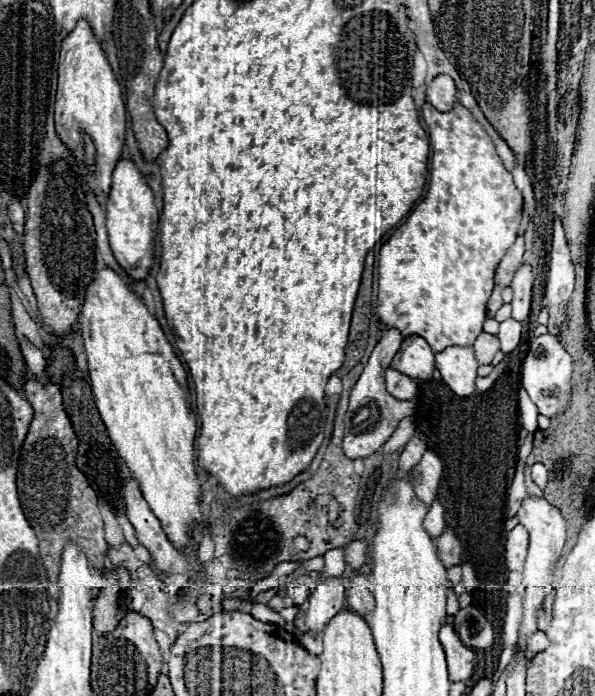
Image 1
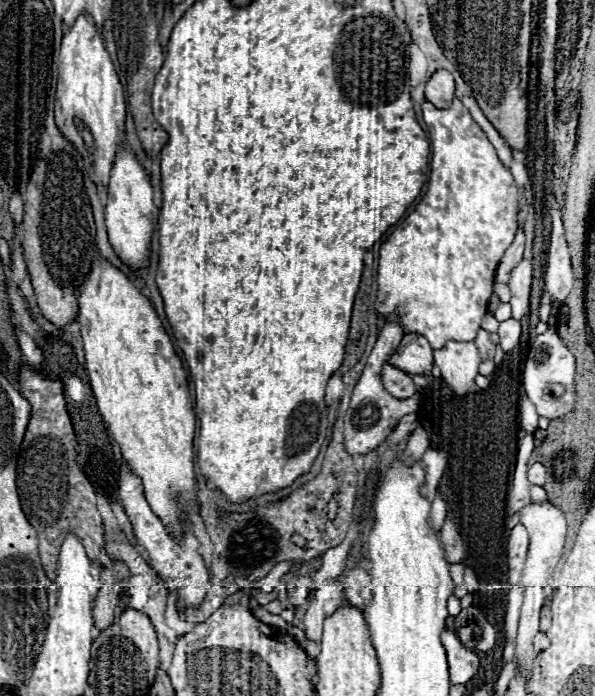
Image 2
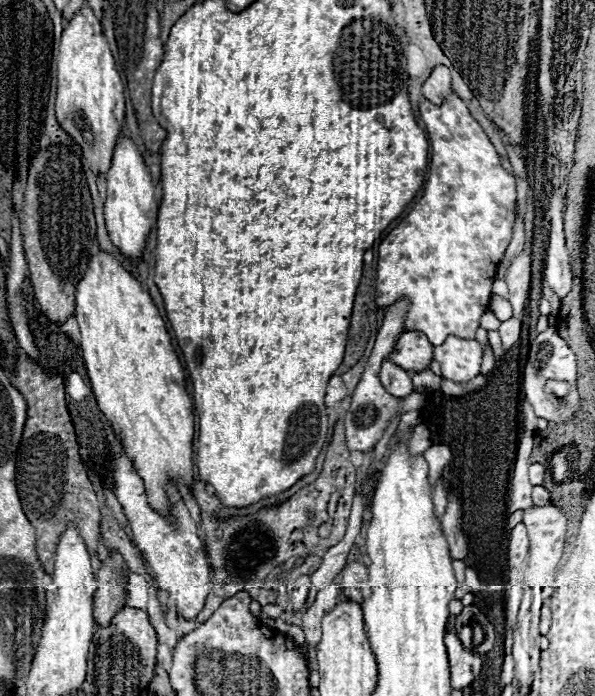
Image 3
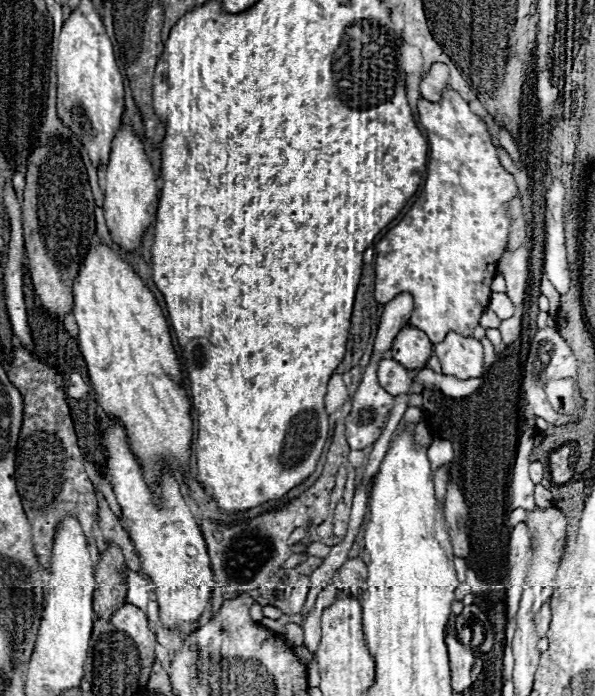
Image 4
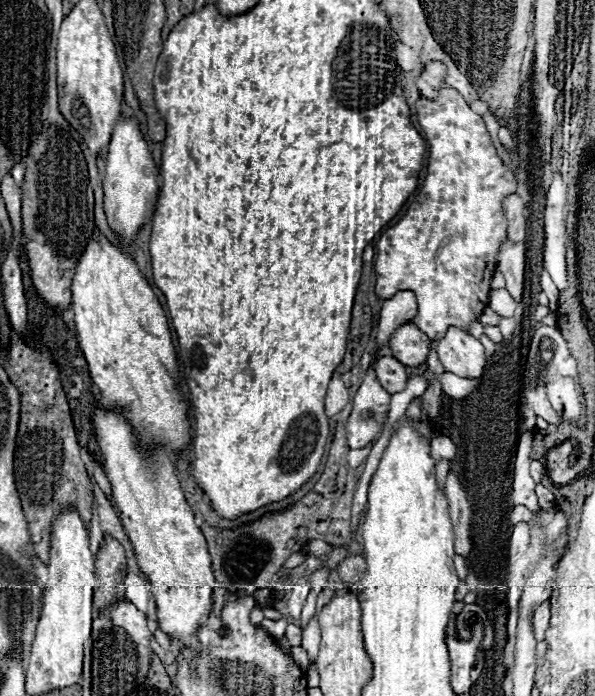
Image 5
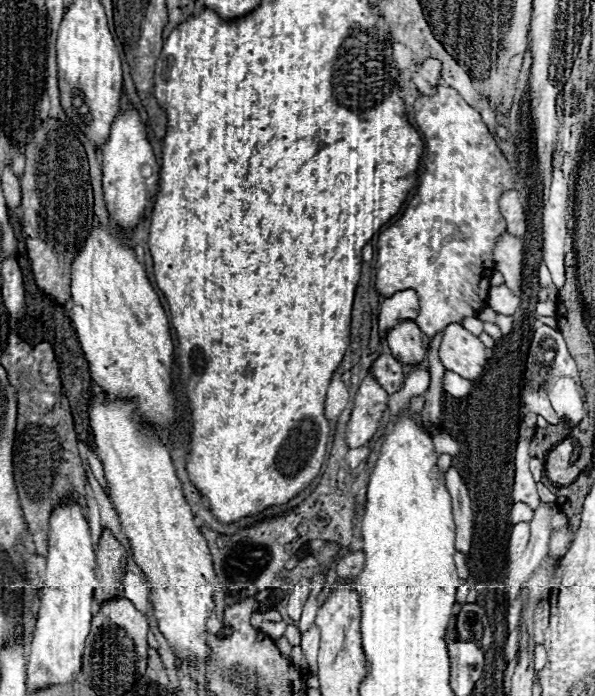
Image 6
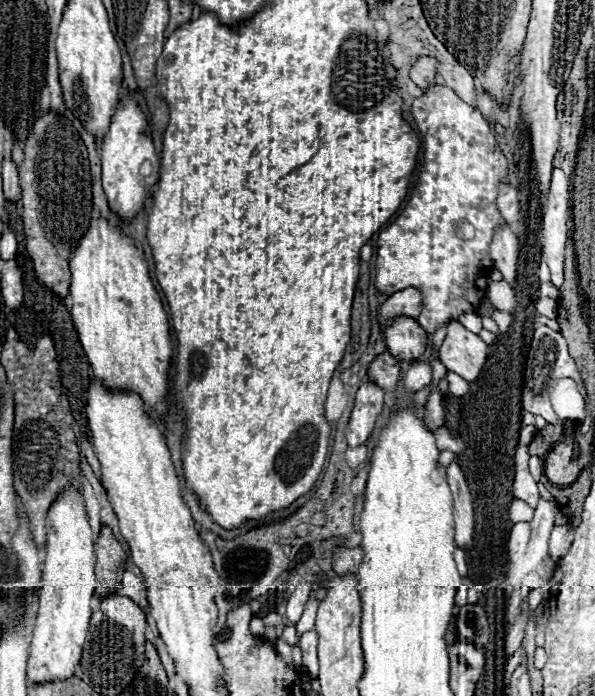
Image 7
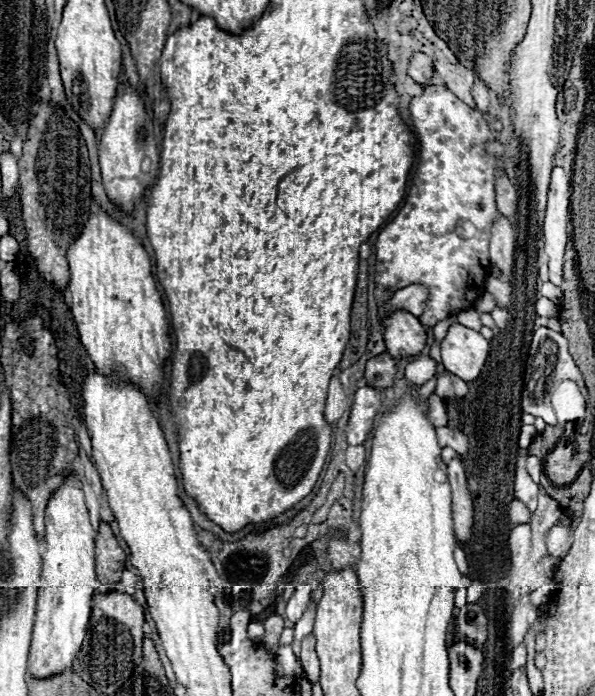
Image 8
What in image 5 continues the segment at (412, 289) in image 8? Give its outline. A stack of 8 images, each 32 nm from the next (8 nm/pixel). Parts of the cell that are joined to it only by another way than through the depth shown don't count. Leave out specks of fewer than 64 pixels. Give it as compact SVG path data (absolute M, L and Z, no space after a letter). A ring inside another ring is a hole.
M410 290L398 292L394 294L390 300L382 302L382 310L380 310L380 322L378 322L378 348L386 346L390 340L390 334L400 326L406 324L408 320L412 320L418 312L418 304L416 304L416 296Z

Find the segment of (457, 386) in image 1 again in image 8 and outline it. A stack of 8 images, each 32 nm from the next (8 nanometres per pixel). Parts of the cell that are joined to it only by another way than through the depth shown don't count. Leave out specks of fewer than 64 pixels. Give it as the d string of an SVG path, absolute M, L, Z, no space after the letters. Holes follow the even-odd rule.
M452 324L446 338L442 340L442 364L446 370L472 382L482 372L488 356L488 340L462 324Z

